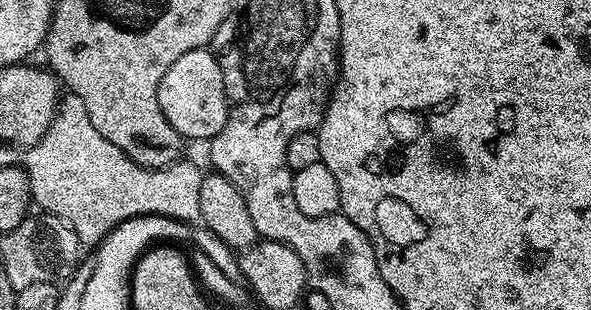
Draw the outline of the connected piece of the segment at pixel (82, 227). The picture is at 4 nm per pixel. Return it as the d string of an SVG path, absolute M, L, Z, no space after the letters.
M67 95L60 100L55 118L36 145L26 146L27 153L21 160L27 170L31 200L42 212L60 217L79 237L80 246L98 247L110 232L125 220L141 216L165 216L174 220L195 223L199 221L201 207L201 179L204 170L199 170L191 161L180 159L163 169L146 169L129 159L109 139L97 135L97 127L89 123L89 115L81 99Z

